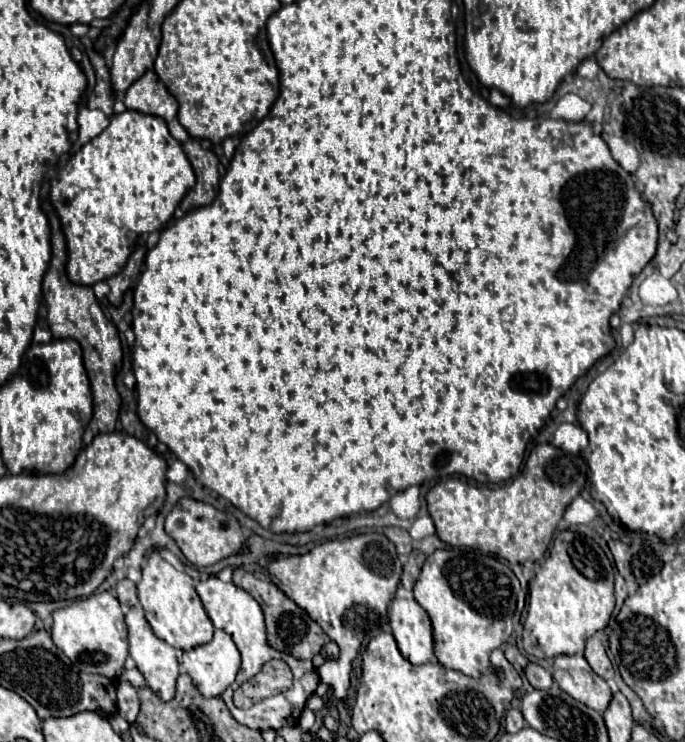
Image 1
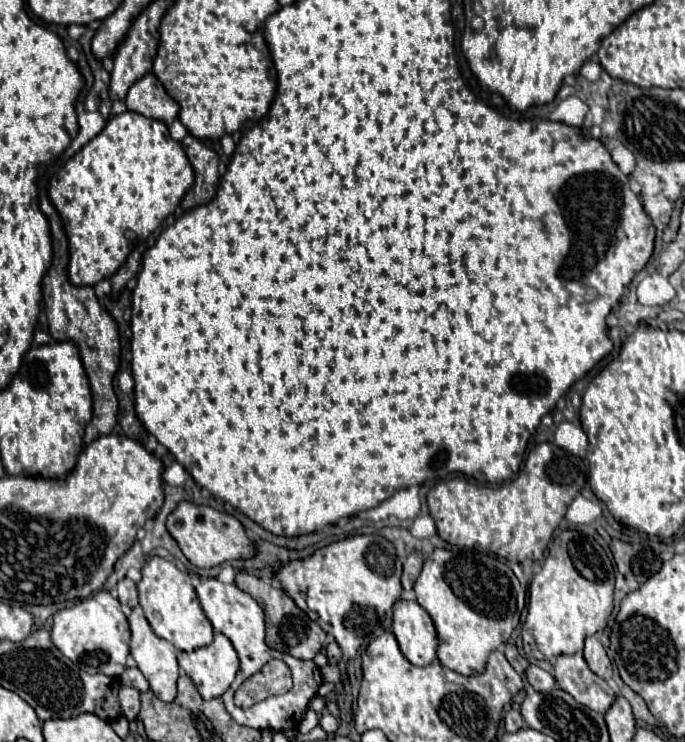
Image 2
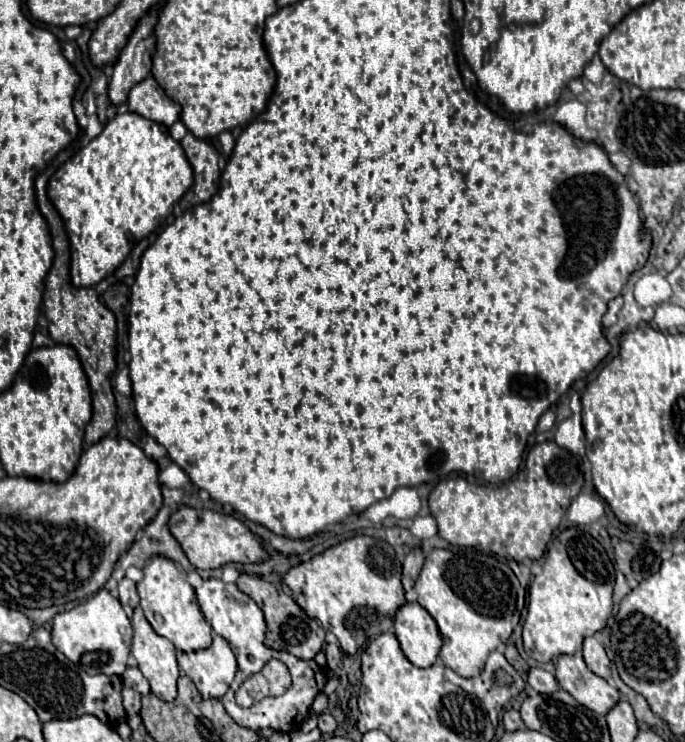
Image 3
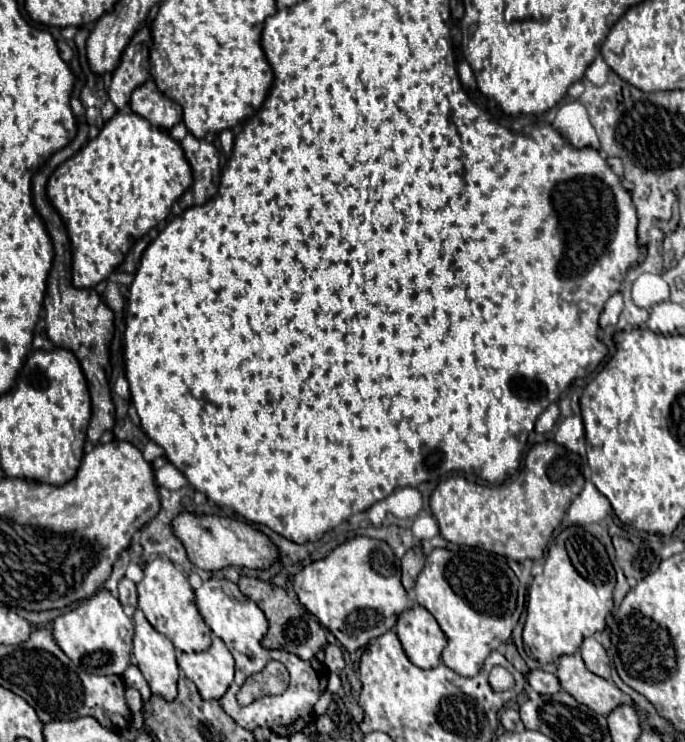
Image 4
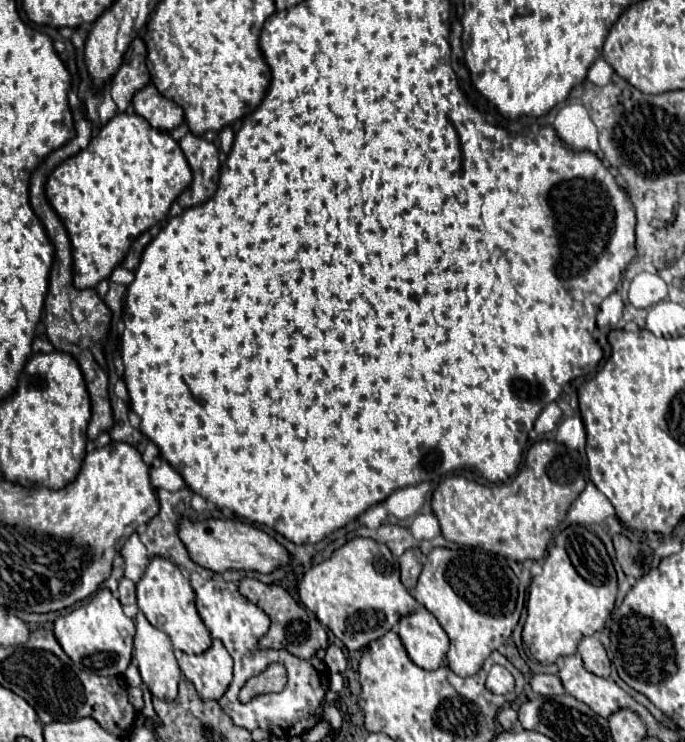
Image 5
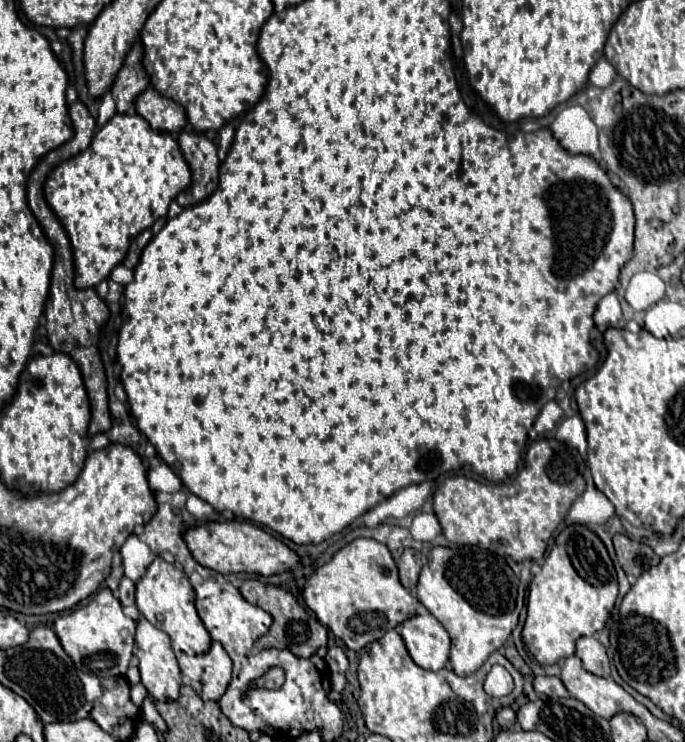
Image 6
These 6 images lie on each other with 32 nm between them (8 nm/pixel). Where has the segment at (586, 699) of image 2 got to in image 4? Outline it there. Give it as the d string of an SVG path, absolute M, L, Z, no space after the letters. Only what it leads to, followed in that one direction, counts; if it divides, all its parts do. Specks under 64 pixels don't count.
M578 652L572 656L562 656L558 660L556 676L570 696L574 696L600 716L608 716L620 704L634 706L634 700L624 694L614 682L592 674L584 666L584 660Z

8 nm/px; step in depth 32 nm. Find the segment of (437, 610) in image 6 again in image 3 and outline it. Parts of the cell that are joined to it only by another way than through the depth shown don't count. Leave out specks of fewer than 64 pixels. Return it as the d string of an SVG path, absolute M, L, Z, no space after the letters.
M474 548L432 550L414 584L418 604L438 622L444 638L440 660L460 676L478 676L492 650L504 644L514 630L518 578L506 562Z

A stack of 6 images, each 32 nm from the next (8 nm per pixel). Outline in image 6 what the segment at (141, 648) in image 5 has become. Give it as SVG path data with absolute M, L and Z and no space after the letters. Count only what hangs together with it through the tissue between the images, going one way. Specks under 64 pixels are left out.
M142 618L138 622L138 630L136 630L136 644L138 644L136 656L140 660L138 668L140 668L142 684L146 686L148 694L156 702L172 702L172 700L178 700L180 686L182 686L182 674L180 674L180 668L178 668L178 662L176 662L176 656L172 652L172 646L170 646L168 636L162 630L158 630L156 626L152 626L146 618Z

